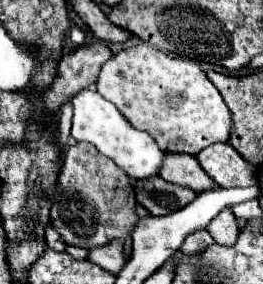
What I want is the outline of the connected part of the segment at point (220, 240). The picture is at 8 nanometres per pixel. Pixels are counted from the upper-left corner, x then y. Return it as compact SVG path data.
M225 208L215 216L215 220L209 224L209 234L213 240L221 246L233 246L239 238L239 222L235 220L231 208Z

